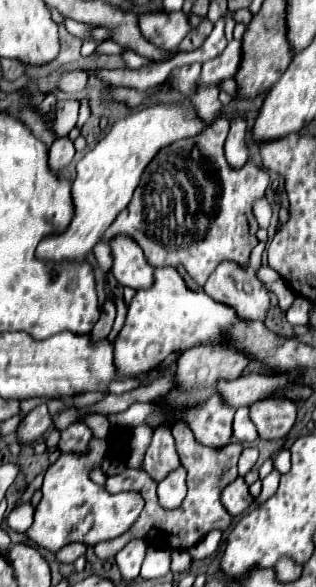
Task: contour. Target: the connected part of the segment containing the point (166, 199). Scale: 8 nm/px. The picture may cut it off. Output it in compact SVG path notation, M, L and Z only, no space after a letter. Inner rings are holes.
M219 118L203 134L161 150L147 166L151 172L147 172L145 180L141 178L127 210L107 228L103 240L107 242L121 234L129 236L141 246L147 262L153 266L181 264L201 286L223 260L245 266L251 250L257 246L257 230L255 226L251 230L249 224L253 218L251 204L265 196L269 174L250 159L248 168L233 170L227 166L223 152L227 132L229 120Z

